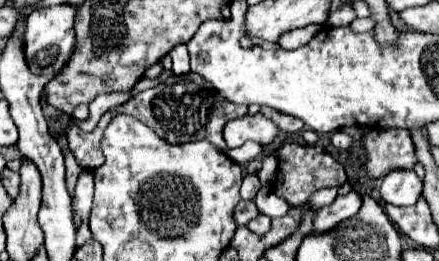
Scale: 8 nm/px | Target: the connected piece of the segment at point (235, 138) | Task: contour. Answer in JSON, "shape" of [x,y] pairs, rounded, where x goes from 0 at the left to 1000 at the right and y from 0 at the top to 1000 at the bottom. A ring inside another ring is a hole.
{"shape":[[[592,433],[583,441],[556,441],[542,456],[524,456],[510,487],[510,540],[515,556],[547,563],[560,540],[583,540],[592,556],[615,556],[633,517],[633,494],[624,471],[615,471]]]}

